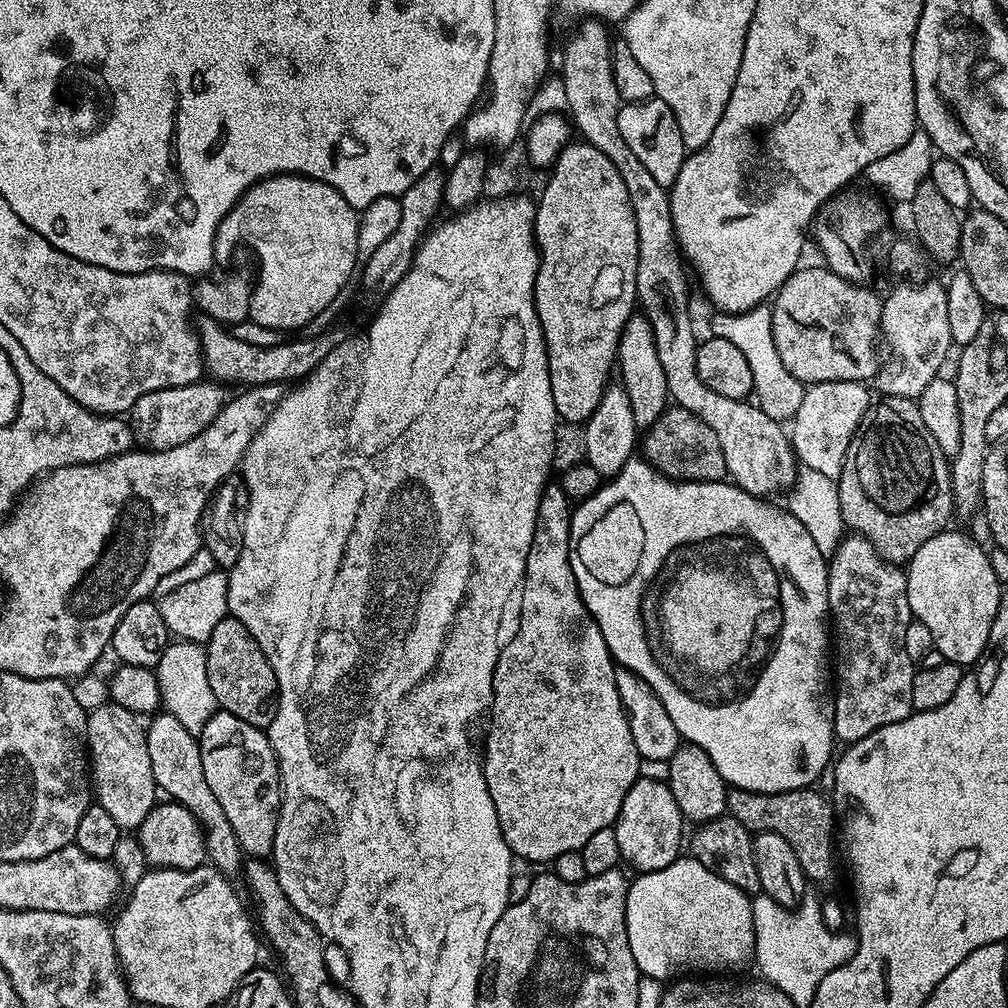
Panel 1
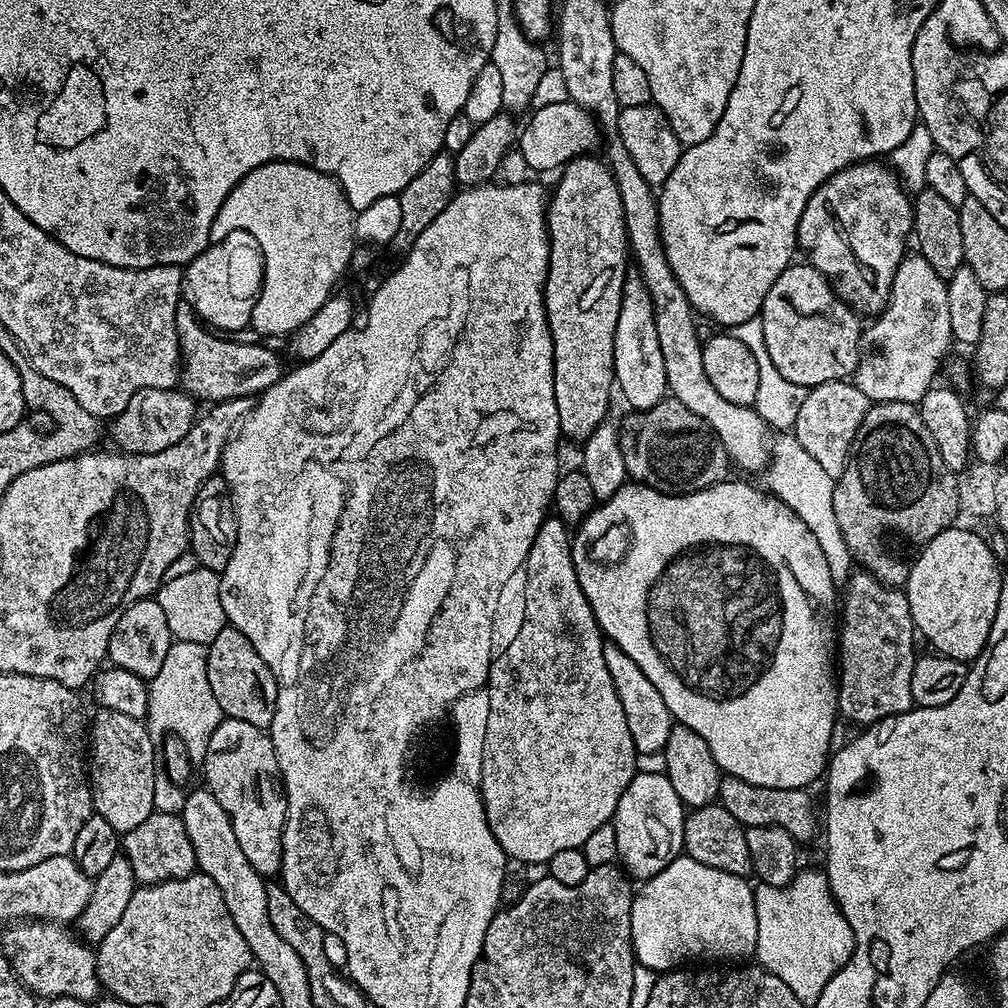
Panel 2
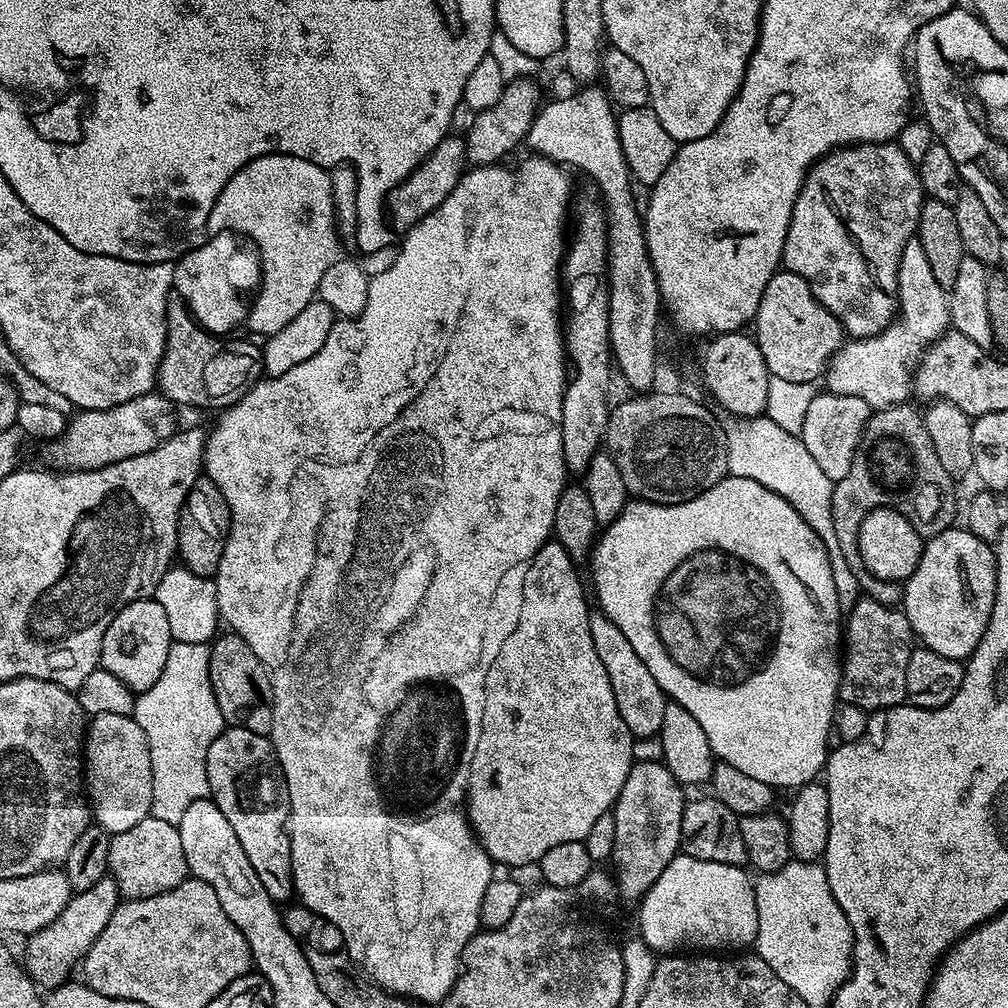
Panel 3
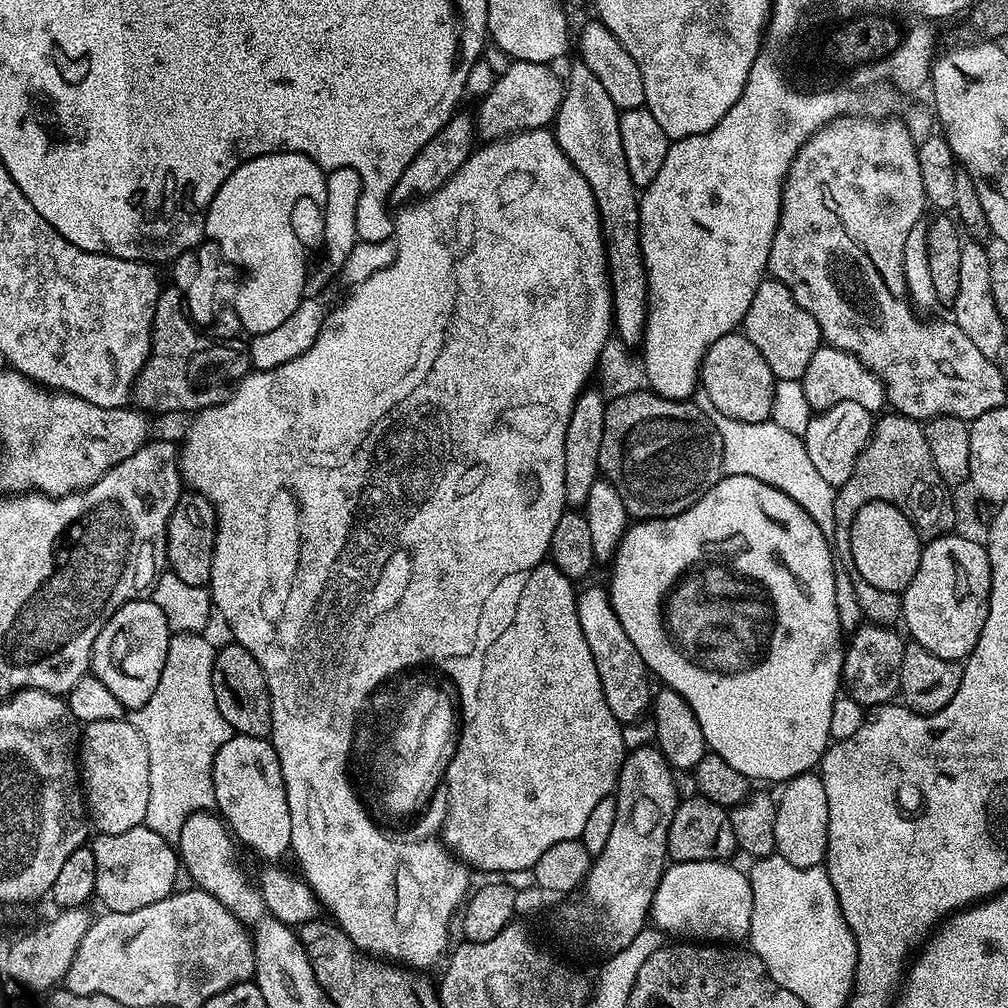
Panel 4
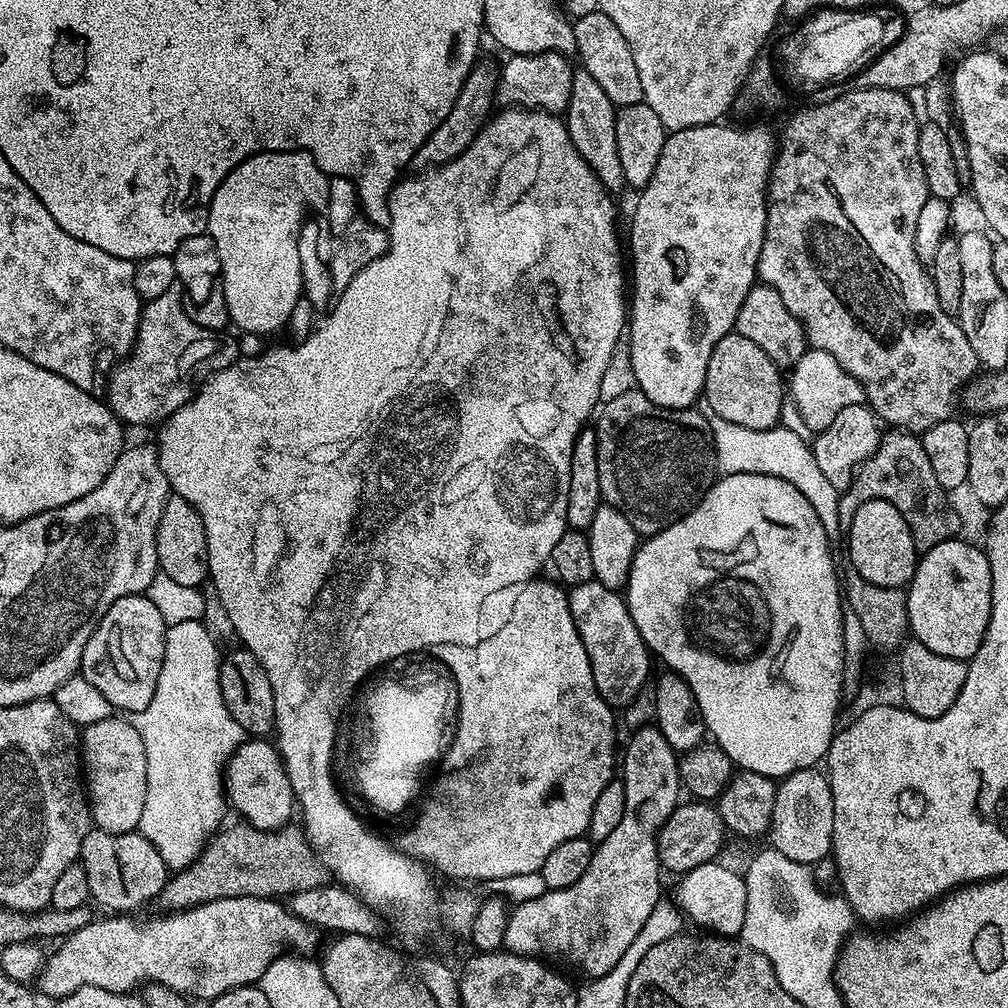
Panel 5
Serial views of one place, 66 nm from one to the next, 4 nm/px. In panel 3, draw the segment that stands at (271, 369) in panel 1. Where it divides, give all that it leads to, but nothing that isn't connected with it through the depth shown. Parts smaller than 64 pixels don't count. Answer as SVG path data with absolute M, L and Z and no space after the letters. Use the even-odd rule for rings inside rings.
M173 294L168 300L168 337L160 363L159 395L171 400L177 406L185 404L188 408L227 410L230 405L238 403L251 388L259 385L265 375L262 348L259 343L251 344L248 340L232 340L229 344L223 342L225 341L219 335L212 335L200 327L184 304L184 300Z

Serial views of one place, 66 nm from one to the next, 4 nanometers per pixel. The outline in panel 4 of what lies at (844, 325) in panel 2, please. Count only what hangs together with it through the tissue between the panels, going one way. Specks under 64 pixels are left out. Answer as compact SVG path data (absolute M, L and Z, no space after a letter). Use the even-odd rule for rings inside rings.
M765 278L754 294L754 302L750 302L750 310L746 310L746 318L742 325L742 334L750 342L762 358L766 358L766 366L776 375L777 380L800 380L806 366L810 366L810 358L822 346L822 337L818 322L790 294L781 280Z

